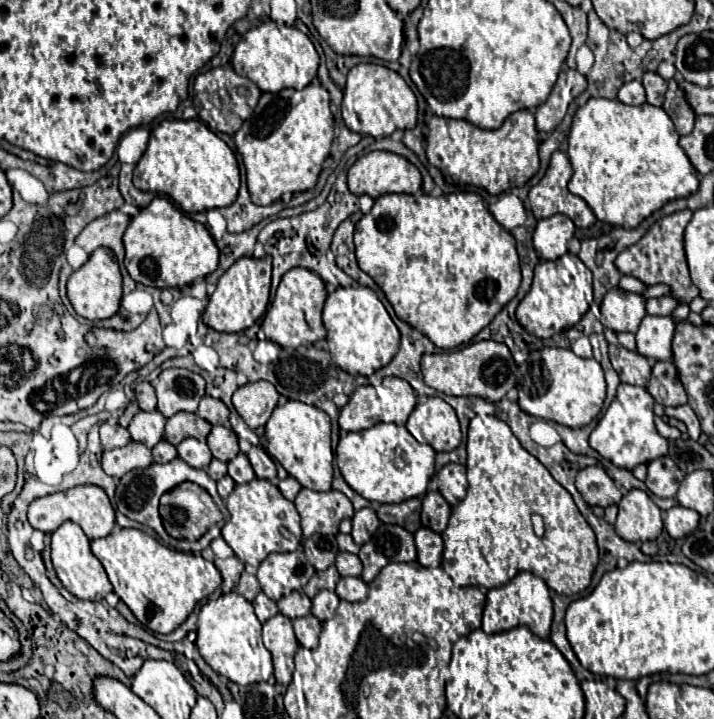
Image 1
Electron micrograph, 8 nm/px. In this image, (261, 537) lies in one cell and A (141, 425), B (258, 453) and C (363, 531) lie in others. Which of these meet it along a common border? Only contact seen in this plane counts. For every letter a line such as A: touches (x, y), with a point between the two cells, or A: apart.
A: apart
B: touches (266, 479)
C: apart

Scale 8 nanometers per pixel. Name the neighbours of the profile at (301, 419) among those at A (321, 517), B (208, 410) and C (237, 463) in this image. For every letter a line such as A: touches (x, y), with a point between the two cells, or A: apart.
A: touches (317, 490)
B: apart
C: apart

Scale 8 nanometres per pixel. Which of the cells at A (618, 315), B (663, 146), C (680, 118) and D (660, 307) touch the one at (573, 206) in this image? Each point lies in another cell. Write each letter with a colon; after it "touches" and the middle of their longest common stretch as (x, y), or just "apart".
A: apart
B: touches (576, 194)
C: apart
D: apart

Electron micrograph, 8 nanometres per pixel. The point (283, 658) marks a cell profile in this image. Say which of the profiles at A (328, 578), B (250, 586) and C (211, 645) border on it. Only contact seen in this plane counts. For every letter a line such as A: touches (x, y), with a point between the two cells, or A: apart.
A: apart
B: apart
C: touches (264, 644)

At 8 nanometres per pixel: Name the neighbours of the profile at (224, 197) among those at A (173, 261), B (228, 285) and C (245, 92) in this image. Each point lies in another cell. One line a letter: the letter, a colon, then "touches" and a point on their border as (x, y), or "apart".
A: touches (174, 203)
B: apart
C: touches (206, 125)

